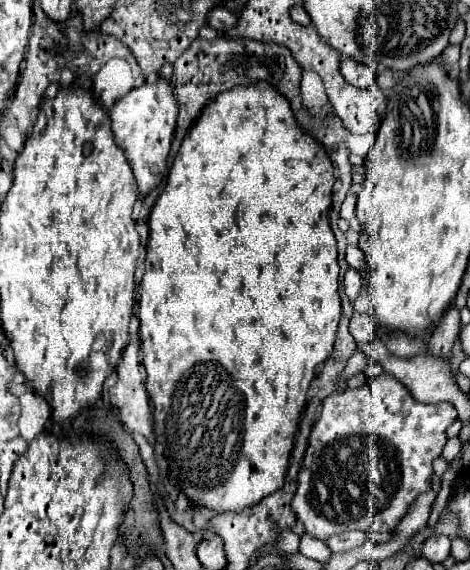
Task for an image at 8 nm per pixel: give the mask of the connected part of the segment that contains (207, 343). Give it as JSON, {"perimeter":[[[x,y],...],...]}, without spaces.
{"perimeter":[[[251,83],[221,91],[221,95],[217,95],[205,107],[197,123],[193,123],[193,127],[187,131],[183,145],[169,169],[167,185],[153,205],[149,215],[147,257],[143,265],[145,273],[139,283],[141,357],[147,371],[145,385],[153,401],[155,427],[159,431],[157,441],[163,445],[163,455],[169,463],[169,471],[175,477],[177,487],[189,497],[193,505],[203,503],[213,511],[239,511],[281,489],[295,441],[299,415],[307,401],[309,383],[315,377],[315,367],[321,365],[333,351],[337,325],[343,313],[337,279],[337,243],[329,225],[333,183],[333,163],[325,153],[325,147],[299,125],[289,99],[277,93],[271,83]]]}

